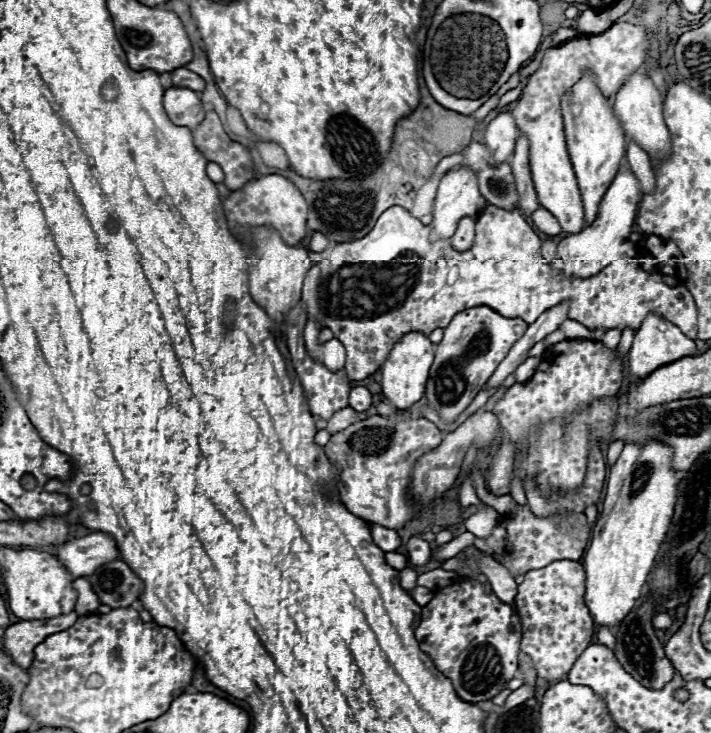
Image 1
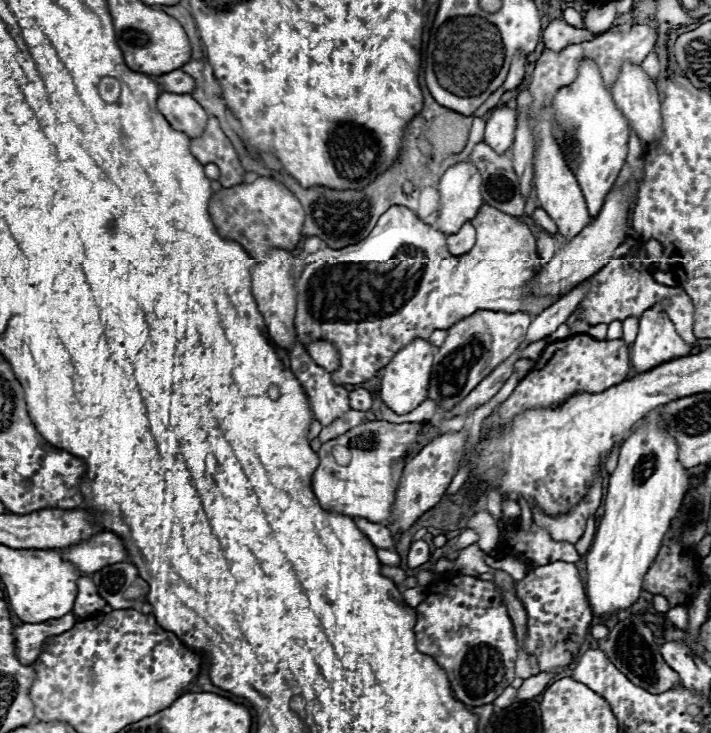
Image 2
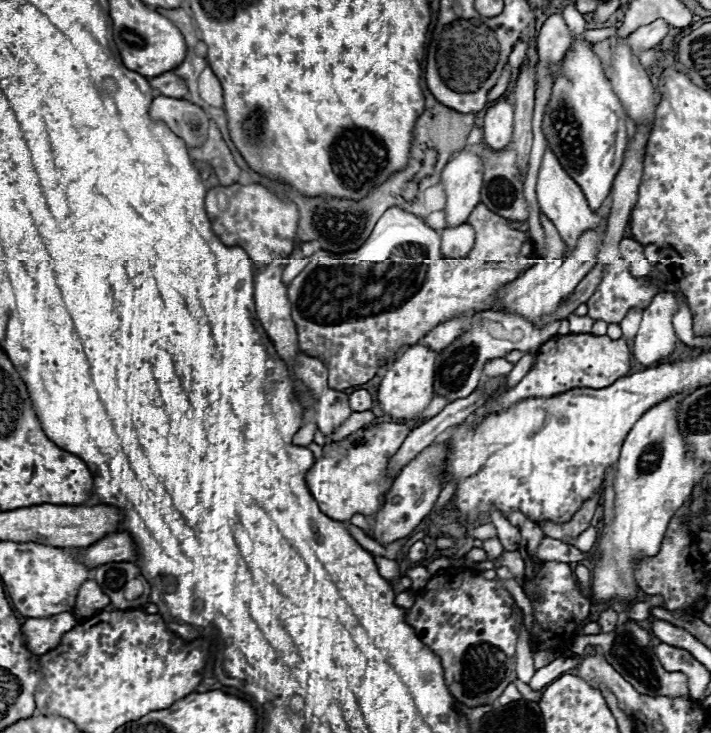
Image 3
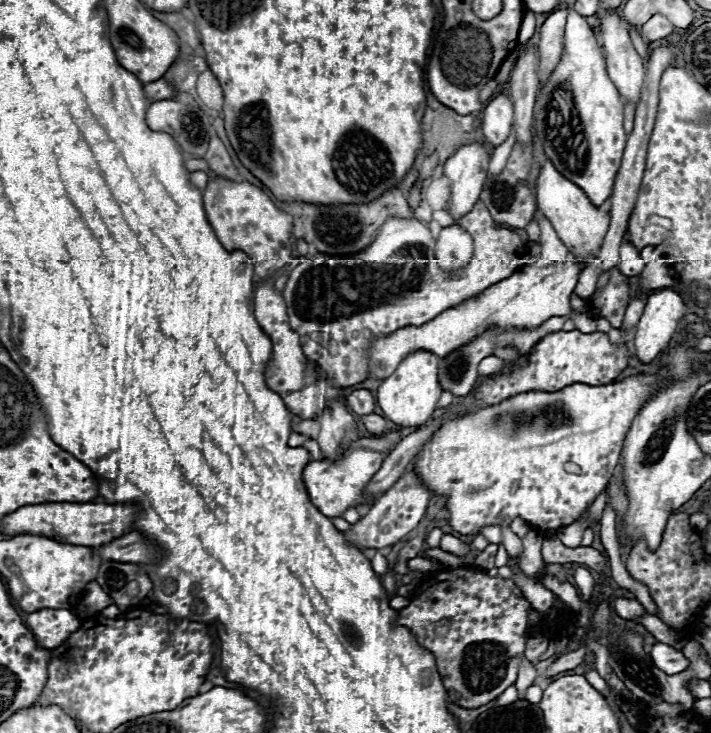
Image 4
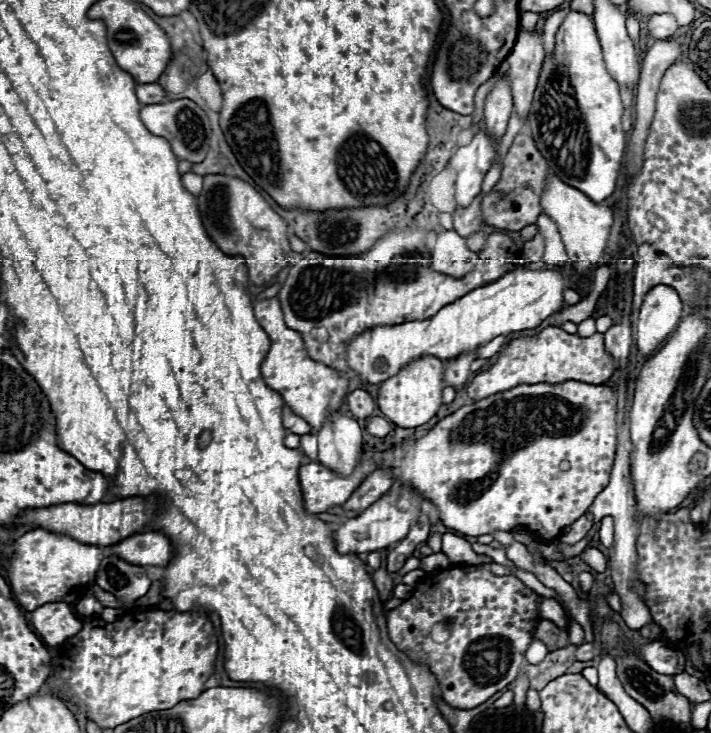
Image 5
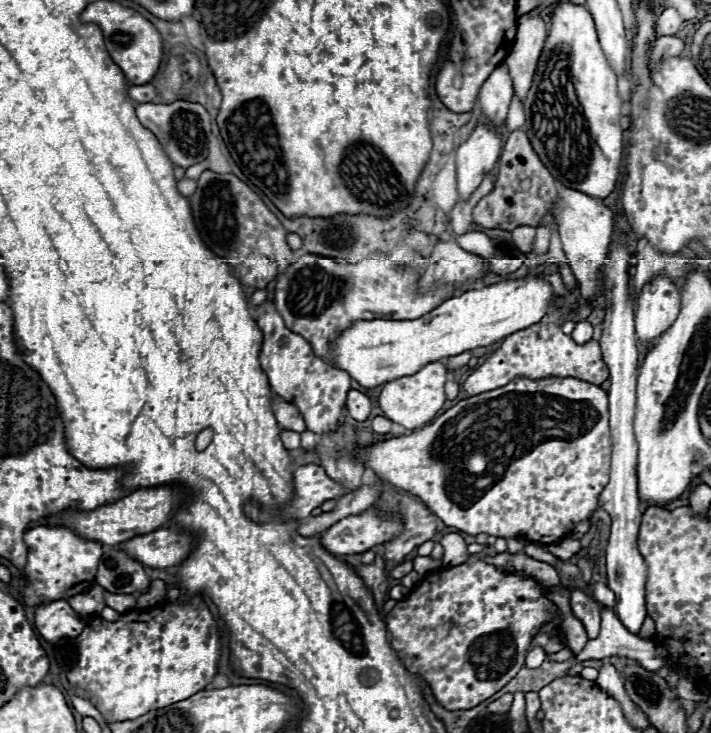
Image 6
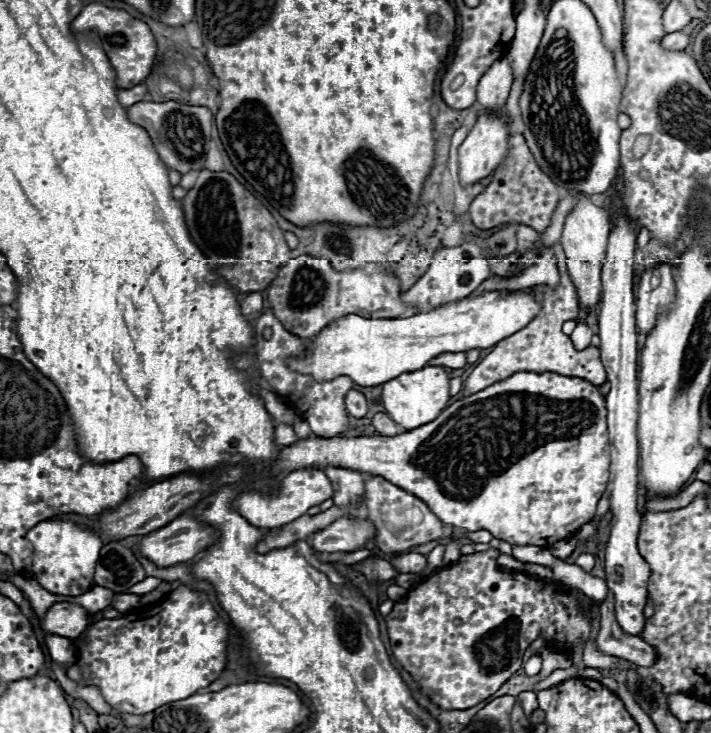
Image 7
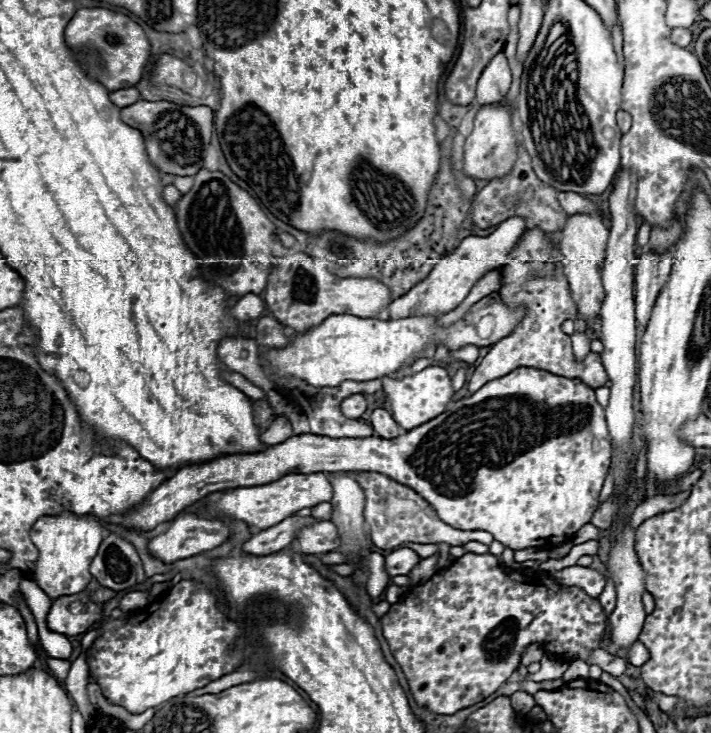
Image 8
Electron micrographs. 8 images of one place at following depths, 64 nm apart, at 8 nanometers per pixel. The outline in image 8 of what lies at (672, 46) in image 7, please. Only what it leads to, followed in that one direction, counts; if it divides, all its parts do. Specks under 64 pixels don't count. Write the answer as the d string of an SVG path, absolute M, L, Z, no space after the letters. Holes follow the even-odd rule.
M674 28L672 30L672 40L678 44L678 46L688 46L692 42L692 32L690 28Z

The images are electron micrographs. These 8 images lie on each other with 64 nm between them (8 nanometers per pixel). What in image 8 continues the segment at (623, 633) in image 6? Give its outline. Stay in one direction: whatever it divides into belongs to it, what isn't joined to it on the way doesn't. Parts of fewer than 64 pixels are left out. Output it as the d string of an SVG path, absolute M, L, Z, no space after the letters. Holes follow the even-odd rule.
M612 580L606 582L606 586L604 586L602 594L598 596L598 600L600 600L600 604L604 606L604 610L608 614L614 610L614 606L616 606L616 588L614 588L614 582ZM634 642L634 644L630 646L628 658L630 658L630 664L634 664L634 666L642 666L642 664L648 660L648 650L646 650L640 642Z

